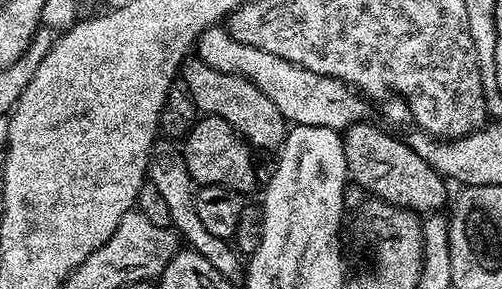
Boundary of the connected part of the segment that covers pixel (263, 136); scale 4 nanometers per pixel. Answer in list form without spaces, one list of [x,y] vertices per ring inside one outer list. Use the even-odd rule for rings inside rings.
[[[197,56],[187,57],[186,61],[183,62],[180,78],[181,81],[189,84],[190,91],[192,92],[192,100],[203,115],[219,114],[224,121],[233,127],[239,136],[250,143],[255,151],[271,150],[271,152],[274,152],[281,147],[288,129],[286,117],[282,115],[280,108],[276,108],[276,104],[272,104],[272,100],[268,100],[268,96],[264,96],[264,92],[256,84],[252,84],[246,78],[241,78],[239,74],[225,74],[224,72],[220,72],[216,68],[204,64],[202,59]]]

